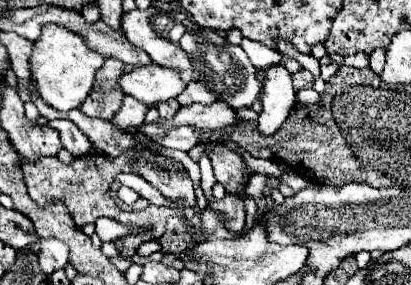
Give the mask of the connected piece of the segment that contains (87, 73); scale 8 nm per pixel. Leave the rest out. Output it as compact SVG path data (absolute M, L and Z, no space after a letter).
M44 25L42 35L34 41L28 63L34 87L40 97L58 111L70 111L84 103L84 97L92 89L94 75L104 65L104 59L98 53L92 53L84 45L84 39L76 37L76 33L60 29L58 25Z

